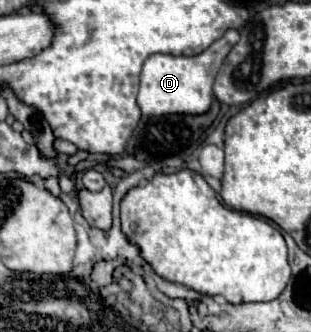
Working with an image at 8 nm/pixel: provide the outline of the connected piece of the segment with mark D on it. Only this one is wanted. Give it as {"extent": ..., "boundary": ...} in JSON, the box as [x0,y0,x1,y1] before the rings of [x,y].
{"extent":[137,30,239,116],"boundary":[[[227,30],[215,44],[195,56],[171,56],[171,54],[151,54],[141,70],[141,88],[137,104],[145,116],[163,114],[205,114],[213,100],[213,80],[233,44],[239,40],[237,30]]]}

